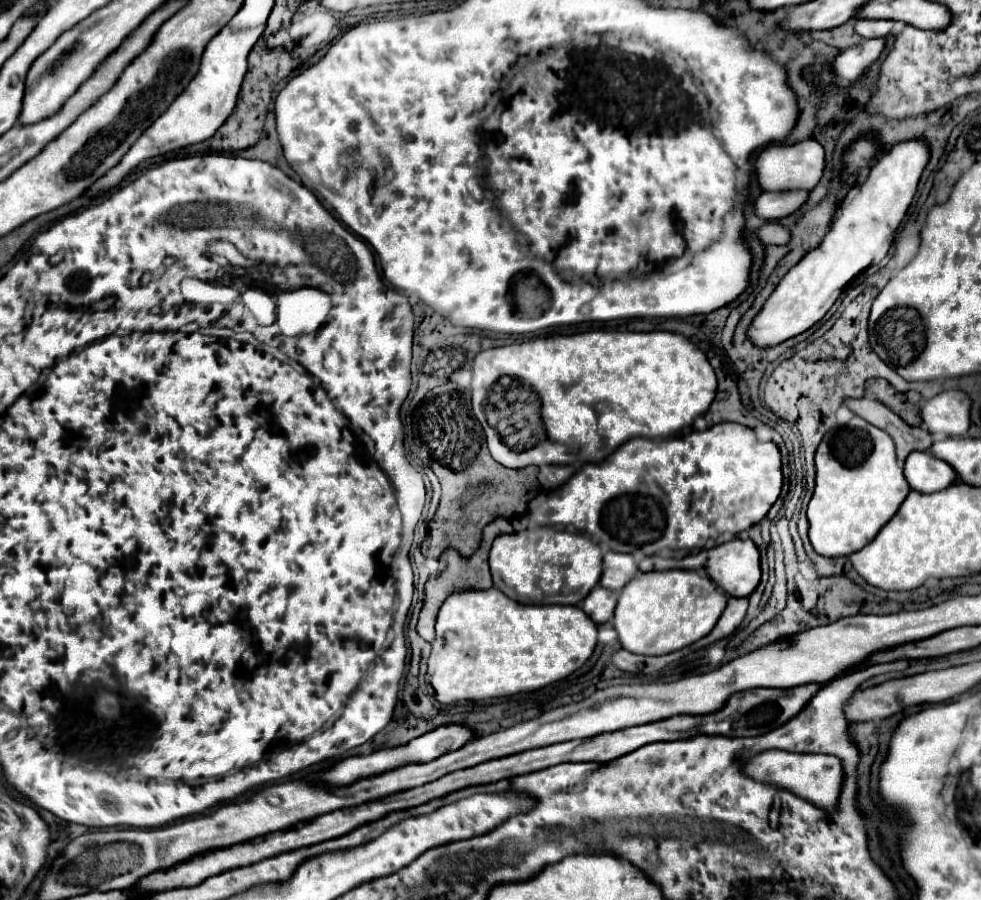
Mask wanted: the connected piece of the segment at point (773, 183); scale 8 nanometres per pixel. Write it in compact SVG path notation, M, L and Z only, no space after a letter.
M814 139L796 145L772 145L760 153L756 161L756 173L764 191L812 189L824 175L824 147Z

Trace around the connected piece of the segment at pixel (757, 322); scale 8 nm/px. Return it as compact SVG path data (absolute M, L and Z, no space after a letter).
M910 141L898 143L892 151L884 153L882 159L870 169L870 175L858 189L852 189L844 199L838 217L834 219L830 231L822 243L808 251L778 283L774 293L768 297L762 311L756 315L748 329L748 337L758 347L772 347L790 337L796 337L818 323L834 301L840 297L842 289L866 267L878 265L900 227L908 205L914 199L918 179L926 167L926 143Z

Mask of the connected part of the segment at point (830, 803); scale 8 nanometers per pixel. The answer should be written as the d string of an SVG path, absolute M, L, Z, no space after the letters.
M762 751L762 755L754 755L742 765L742 771L760 783L772 783L778 785L804 801L812 803L814 807L830 813L836 811L842 783L844 783L844 771L842 771L842 761L834 755L822 755L822 753L790 753L790 751Z

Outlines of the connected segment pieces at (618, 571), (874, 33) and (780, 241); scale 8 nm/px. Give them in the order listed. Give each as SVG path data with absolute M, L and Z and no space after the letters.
M608 551L604 555L604 569L602 569L602 577L600 577L600 585L612 591L620 591L638 571L636 561L632 555L622 555L622 553L614 553Z
M856 19L854 31L860 37L886 37L894 27L894 21L882 21L882 19Z
M766 223L760 231L758 237L766 245L786 245L792 239L792 233L788 227L778 225L778 223Z

